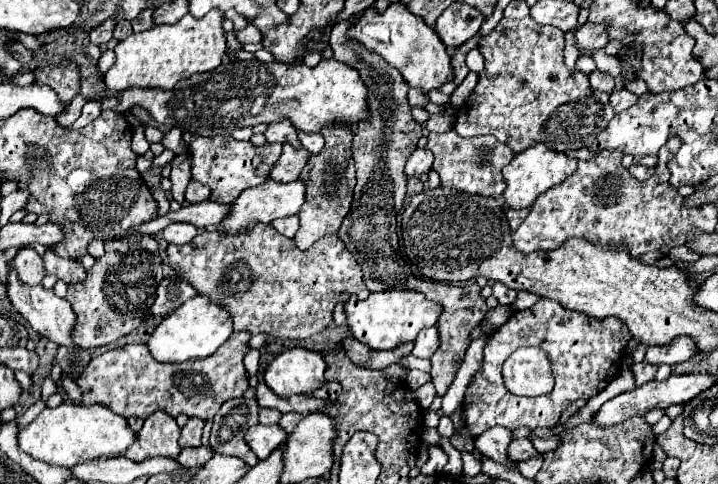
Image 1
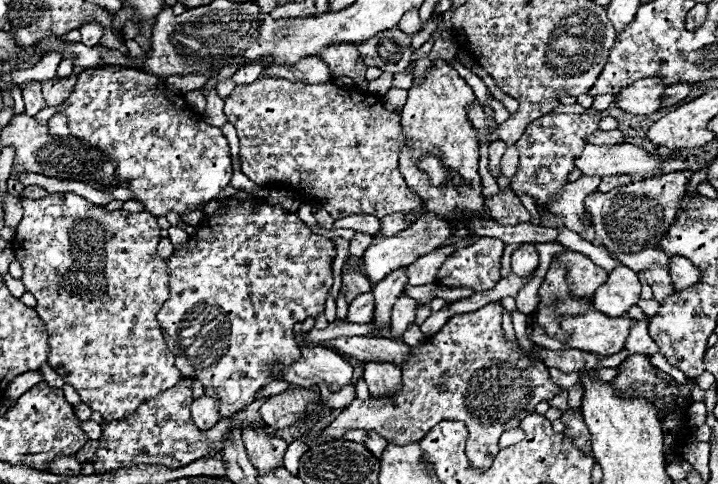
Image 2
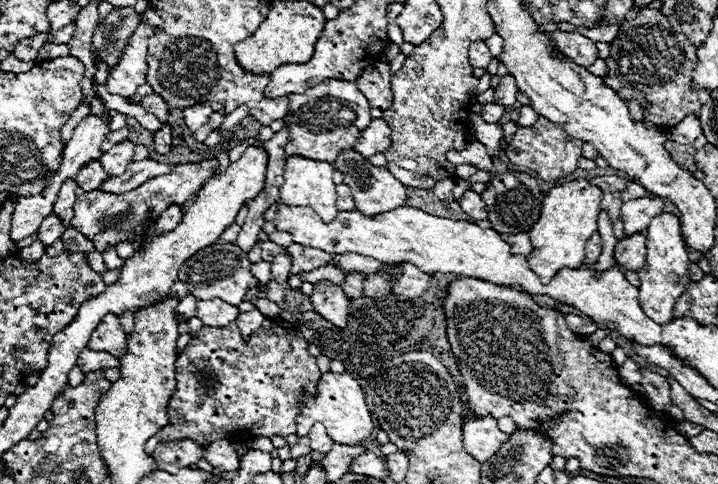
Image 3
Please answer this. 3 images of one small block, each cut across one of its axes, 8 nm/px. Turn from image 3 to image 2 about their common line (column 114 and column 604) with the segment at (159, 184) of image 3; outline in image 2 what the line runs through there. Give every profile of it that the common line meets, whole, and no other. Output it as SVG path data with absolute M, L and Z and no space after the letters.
M678 170L618 186L606 194L592 192L586 198L586 208L592 214L592 224L596 228L596 246L606 246L612 252L640 252L644 248L656 248L658 240L666 236L666 230L676 218L686 184L688 178Z

